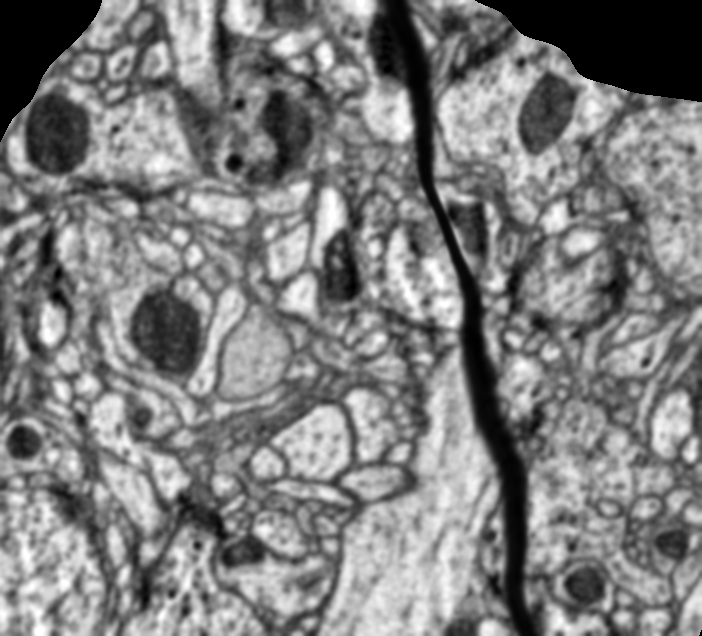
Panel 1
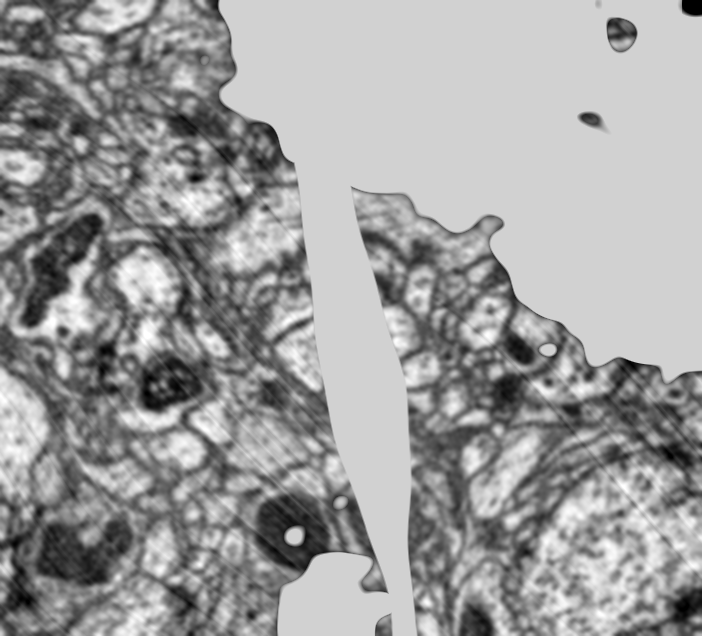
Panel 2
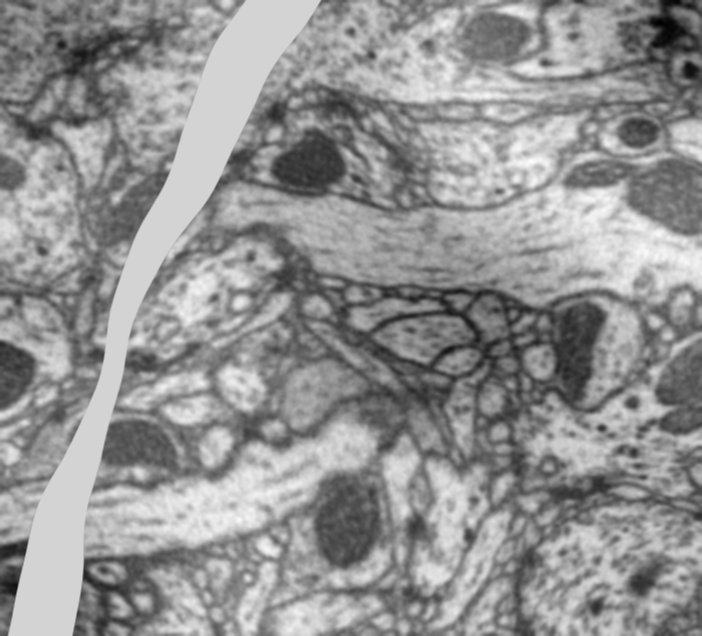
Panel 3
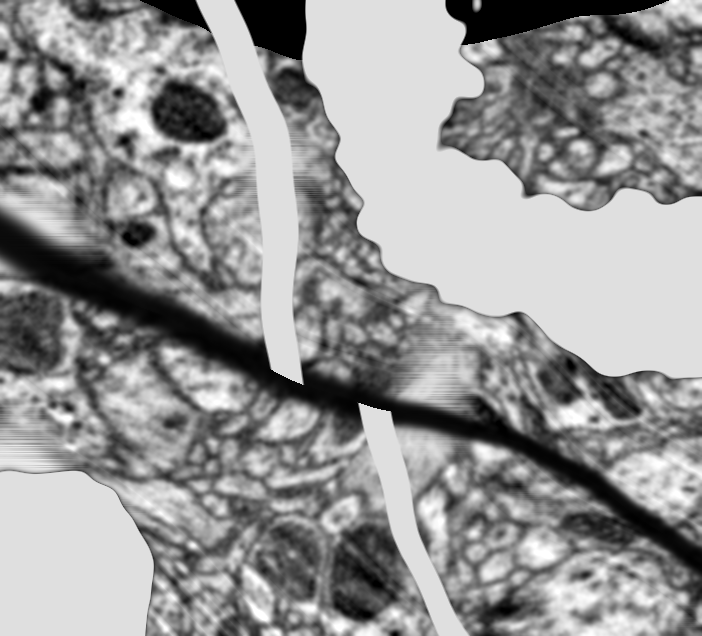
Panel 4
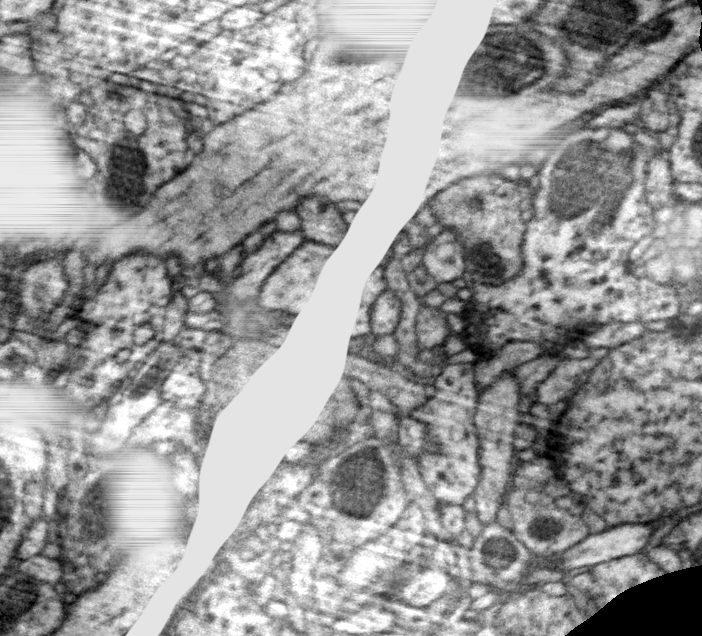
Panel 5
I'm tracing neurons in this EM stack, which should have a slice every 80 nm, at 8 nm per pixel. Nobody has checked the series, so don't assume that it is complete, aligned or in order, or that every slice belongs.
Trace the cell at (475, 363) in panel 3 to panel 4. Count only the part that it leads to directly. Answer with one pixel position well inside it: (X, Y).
(291, 420)

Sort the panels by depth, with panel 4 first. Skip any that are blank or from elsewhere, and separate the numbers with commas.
4, 2, 1, 5, 3

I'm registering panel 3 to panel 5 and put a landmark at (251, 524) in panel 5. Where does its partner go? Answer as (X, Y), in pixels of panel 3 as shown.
(228, 513)

